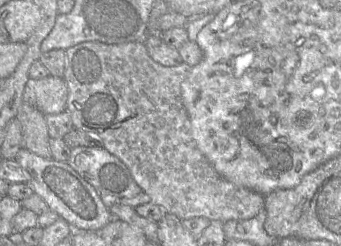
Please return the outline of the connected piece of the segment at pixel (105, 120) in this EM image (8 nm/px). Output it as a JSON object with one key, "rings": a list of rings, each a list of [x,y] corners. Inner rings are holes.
{"rings":[[[88,41],[67,49],[66,55],[63,78],[68,87],[67,112],[74,128],[95,136],[102,147],[119,158],[142,191],[149,195],[151,203],[181,220],[206,217],[222,222],[251,219],[264,208],[262,194],[223,178],[197,147],[182,99],[182,83],[192,69],[189,64],[161,65],[150,57],[143,41],[122,44]]]}

